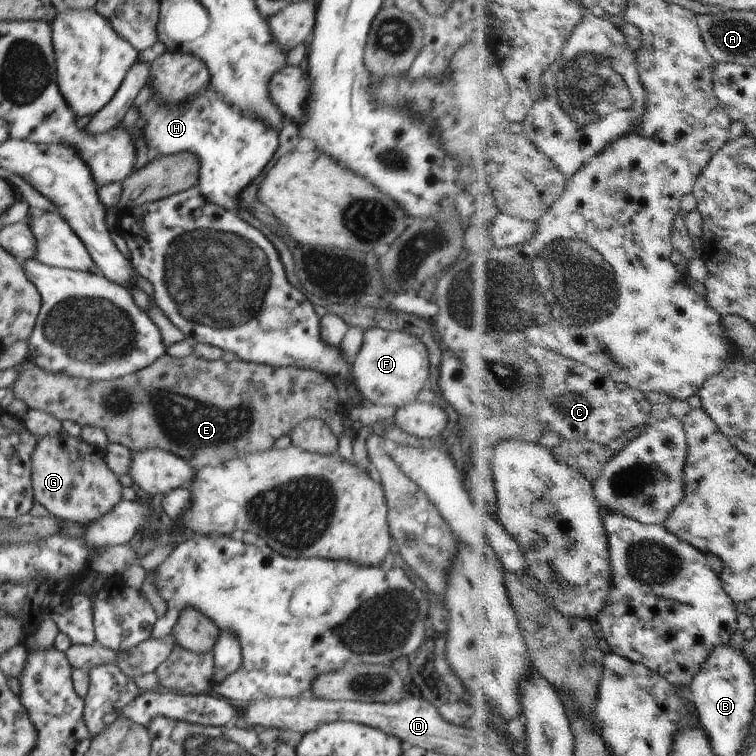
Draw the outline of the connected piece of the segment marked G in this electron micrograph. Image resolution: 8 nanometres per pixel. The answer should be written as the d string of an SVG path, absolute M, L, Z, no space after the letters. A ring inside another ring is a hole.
M29 409L22 423L27 431L38 436L31 454L33 499L50 514L68 512L59 518L84 525L108 514L122 500L123 486L119 476L107 467L105 450L70 436L52 414L40 410Z

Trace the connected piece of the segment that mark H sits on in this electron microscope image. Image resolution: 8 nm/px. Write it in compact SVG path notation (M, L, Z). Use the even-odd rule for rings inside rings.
M150 80L142 86L142 90L138 92L138 96L134 98L132 107L136 108L139 113L139 123L143 137L151 152L151 156L172 155L180 152L190 152L194 154L199 162L197 186L200 193L206 200L214 202L217 206L230 210L238 208L240 202L240 192L254 182L254 178L260 176L260 172L266 168L268 160L272 160L272 156L278 150L278 132L270 130L266 124L242 116L238 110L234 110L232 106L228 106L228 102L224 104L210 88L200 94L198 98L192 100L192 96L176 106L170 106L168 102L164 102L156 92L154 86L150 84Z

